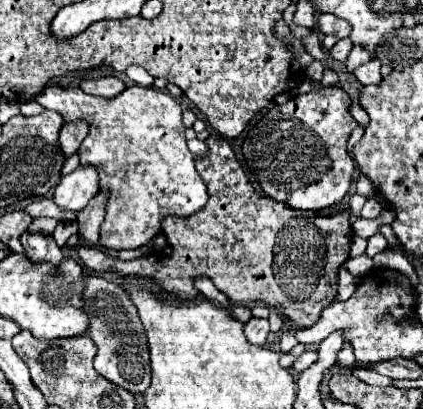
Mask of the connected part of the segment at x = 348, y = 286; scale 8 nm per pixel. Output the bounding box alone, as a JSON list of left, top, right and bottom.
[337,265,359,301]

